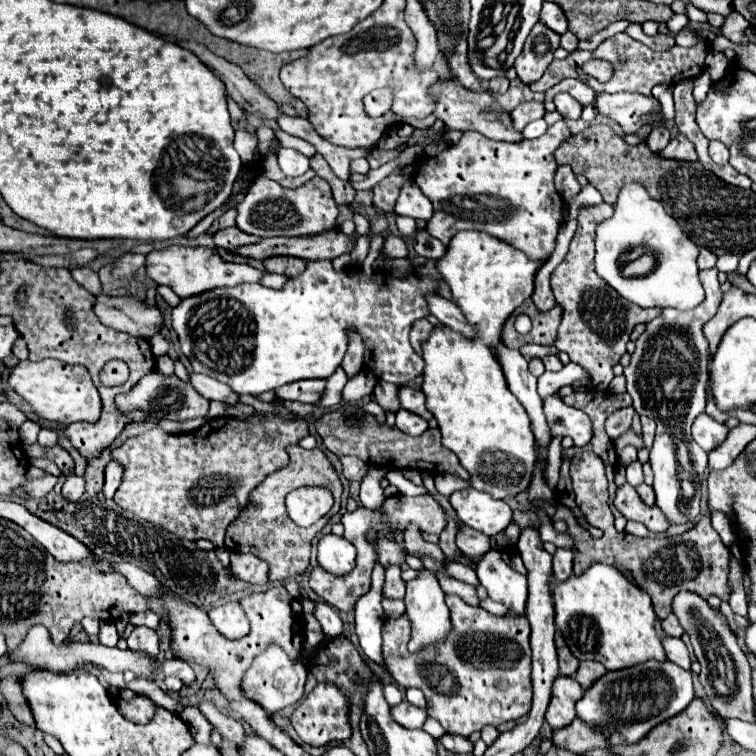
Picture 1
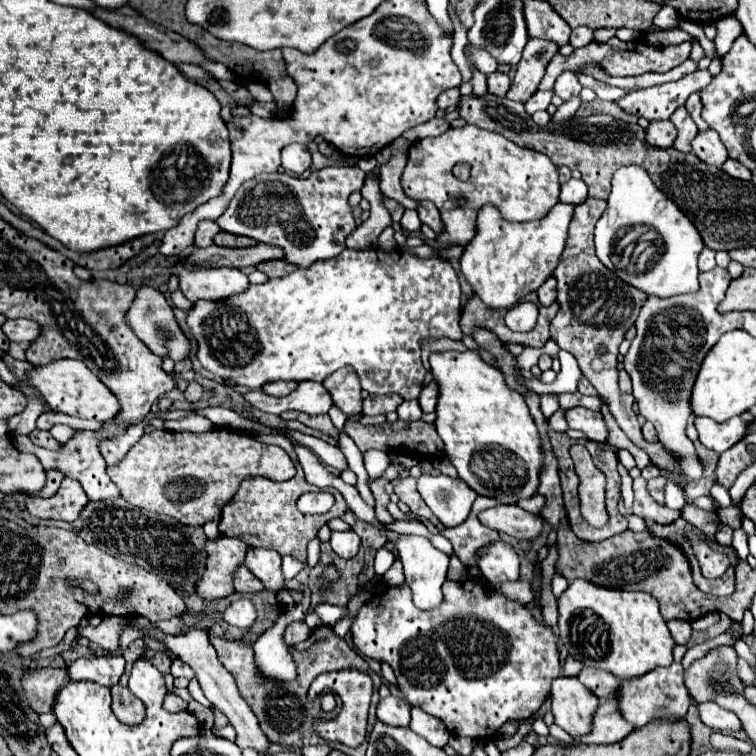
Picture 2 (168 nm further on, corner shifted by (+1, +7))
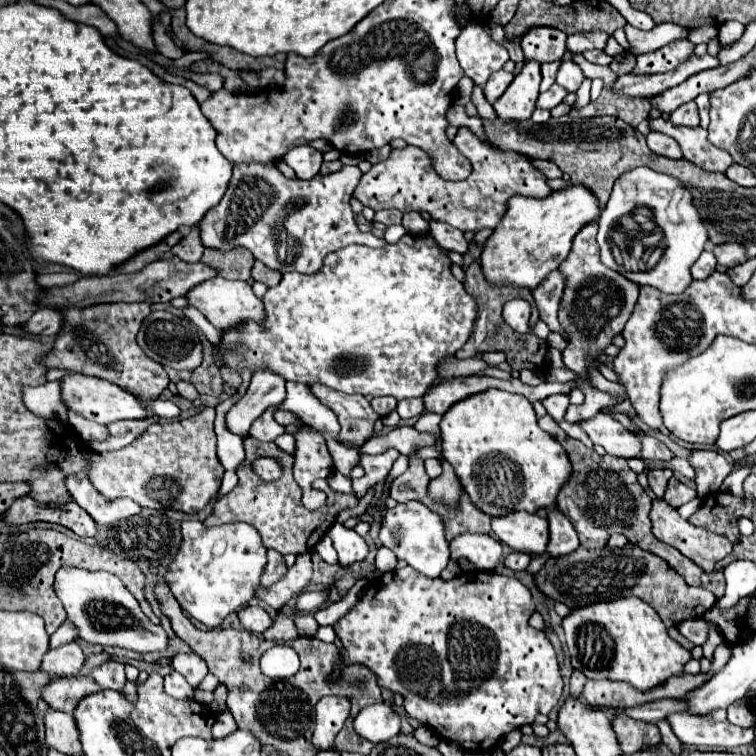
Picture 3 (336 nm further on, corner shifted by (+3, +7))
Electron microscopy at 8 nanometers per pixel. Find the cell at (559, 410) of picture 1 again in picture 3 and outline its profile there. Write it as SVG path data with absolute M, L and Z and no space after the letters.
M597 413L595 417L579 423L595 445L601 445L609 455L631 459L641 455L641 439L627 431L615 417Z

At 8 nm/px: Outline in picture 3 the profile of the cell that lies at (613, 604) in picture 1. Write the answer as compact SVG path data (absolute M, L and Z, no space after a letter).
M623 597L623 599L575 609L571 611L569 617L563 619L563 631L565 631L567 647L571 653L571 663L575 669L583 671L587 679L627 681L639 691L653 689L665 683L673 675L683 675L683 665L691 659L691 653L667 635L667 629L661 617L657 617L657 611L637 597Z

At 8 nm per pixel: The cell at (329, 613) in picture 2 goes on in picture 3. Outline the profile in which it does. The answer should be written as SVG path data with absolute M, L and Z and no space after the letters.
M403 567L403 569L395 569L389 573L379 575L377 579L373 579L361 599L351 607L349 613L345 613L335 625L335 633L343 643L343 651L341 651L341 663L343 665L365 665L369 667L375 677L379 687L389 689L391 693L399 693L403 697L403 707L407 711L407 715L415 717L417 721L421 721L425 727L431 727L433 731L437 731L437 735L445 741L453 741L457 743L463 751L473 751L473 753L485 753L491 747L499 745L499 741L513 729L519 729L523 725L531 725L535 721L537 713L545 713L549 715L551 709L559 703L561 695L563 695L563 679L559 673L559 659L557 653L551 645L551 641L547 639L547 635L543 631L537 631L533 627L529 627L529 617L535 611L535 603L531 599L529 589L517 581L515 577L507 577L501 573L483 573L483 571L473 571L473 573L461 573L451 581L443 581L441 577L437 579L429 579L425 575L421 575L419 571L415 571L413 567Z

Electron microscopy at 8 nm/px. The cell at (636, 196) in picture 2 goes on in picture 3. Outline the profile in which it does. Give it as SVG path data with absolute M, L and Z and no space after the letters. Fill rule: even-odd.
M637 167L633 171L627 171L623 173L617 181L615 181L615 187L611 191L611 197L609 197L609 203L605 205L601 217L599 217L599 233L597 233L597 243L601 247L601 261L625 275L627 279L631 279L633 283L637 285L651 285L663 293L683 293L689 285L691 285L691 273L689 273L689 267L697 261L697 257L701 255L701 251L705 249L705 243L707 243L709 235L707 235L707 229L703 225L703 219L697 211L697 207L693 205L693 197L691 197L691 191L681 185L681 181L677 181L675 177L669 177L669 175L663 175L663 173L657 173L649 167ZM637 207L649 207L655 215L655 223L657 227L663 231L665 235L665 255L659 259L659 263L651 269L651 271L625 271L621 265L615 263L613 259L613 253L611 253L611 245L609 245L609 231L613 229L613 225L627 213L631 213L633 209Z

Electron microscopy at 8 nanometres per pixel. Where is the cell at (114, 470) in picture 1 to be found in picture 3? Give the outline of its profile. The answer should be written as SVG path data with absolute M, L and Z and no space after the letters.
M69 411L69 425L77 431L77 435L85 441L103 441L107 433L107 427L101 425L101 423L95 423L95 421L89 421L85 417L81 417L79 413L75 411Z

